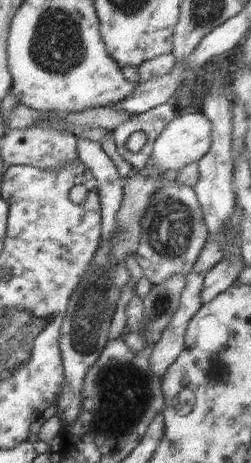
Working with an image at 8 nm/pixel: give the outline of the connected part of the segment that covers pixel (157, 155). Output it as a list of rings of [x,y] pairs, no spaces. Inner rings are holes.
[[[199,108],[178,113],[177,117],[172,119],[168,126],[159,133],[152,145],[149,159],[152,159],[152,165],[156,165],[158,169],[164,169],[164,171],[180,170],[186,165],[200,162],[200,159],[204,158],[204,155],[210,150],[211,138],[212,125]]]

